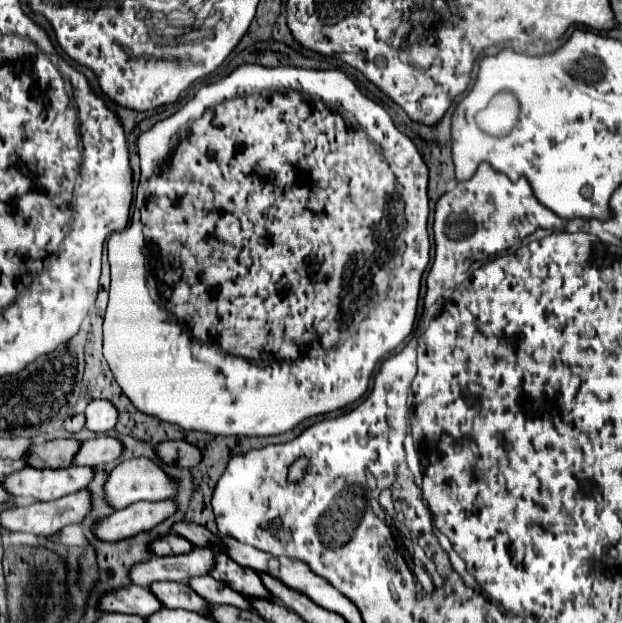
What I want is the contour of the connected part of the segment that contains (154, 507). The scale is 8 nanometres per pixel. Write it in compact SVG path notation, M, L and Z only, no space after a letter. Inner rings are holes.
M172 501L132 503L126 509L114 511L112 515L98 519L92 525L92 533L100 541L120 541L158 525L166 517L174 515L174 511L176 511L176 505Z

